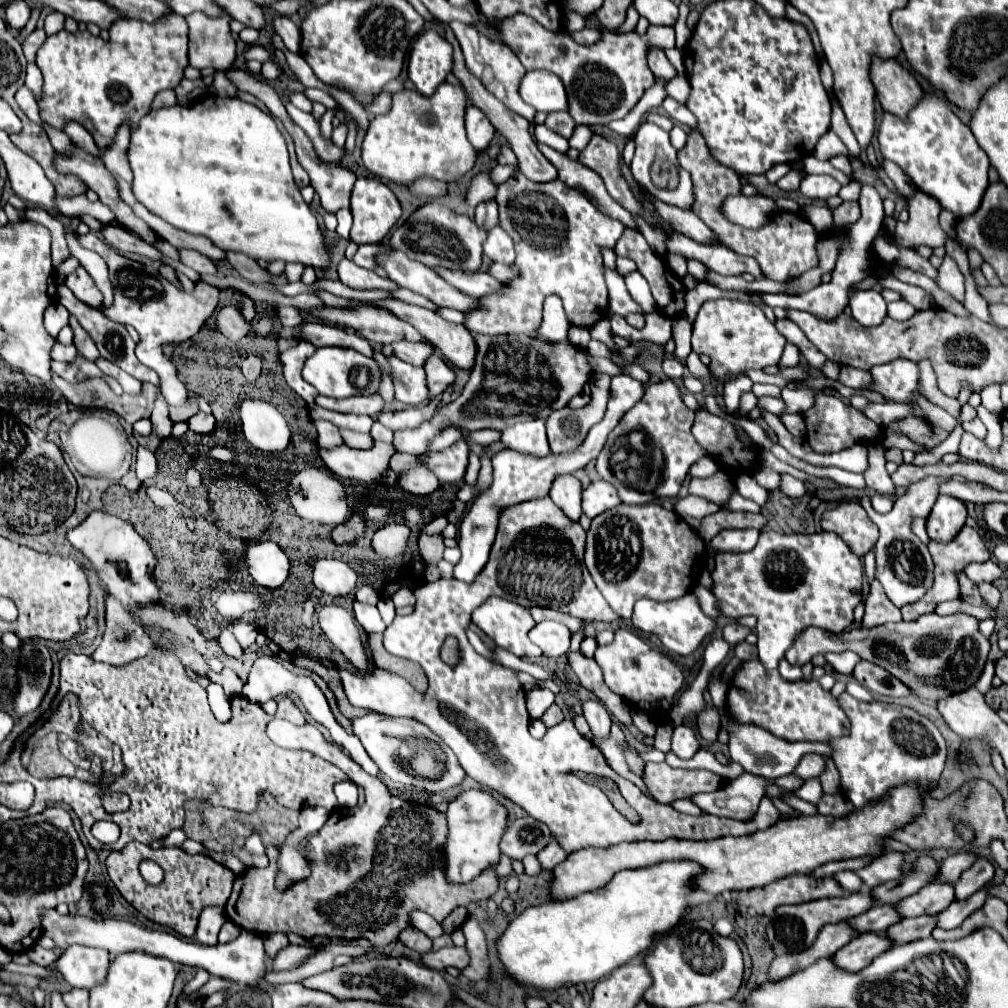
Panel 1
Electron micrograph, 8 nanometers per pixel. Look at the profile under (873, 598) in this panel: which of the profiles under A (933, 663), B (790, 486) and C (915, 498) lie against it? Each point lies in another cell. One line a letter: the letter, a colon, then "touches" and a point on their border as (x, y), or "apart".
A: touches (879, 625)
B: apart
C: touches (886, 593)

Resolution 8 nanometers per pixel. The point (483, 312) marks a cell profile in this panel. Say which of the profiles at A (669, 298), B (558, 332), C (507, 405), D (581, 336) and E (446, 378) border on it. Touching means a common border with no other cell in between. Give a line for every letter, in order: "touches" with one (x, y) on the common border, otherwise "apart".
A: touches (619, 237)
B: touches (543, 309)
C: touches (506, 334)
D: touches (579, 327)
E: apart

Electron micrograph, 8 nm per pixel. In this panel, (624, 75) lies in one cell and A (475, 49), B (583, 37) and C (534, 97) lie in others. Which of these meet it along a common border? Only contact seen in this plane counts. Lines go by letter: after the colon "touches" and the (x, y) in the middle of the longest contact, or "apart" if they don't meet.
A: touches (516, 55)
B: touches (588, 44)
C: touches (559, 78)

